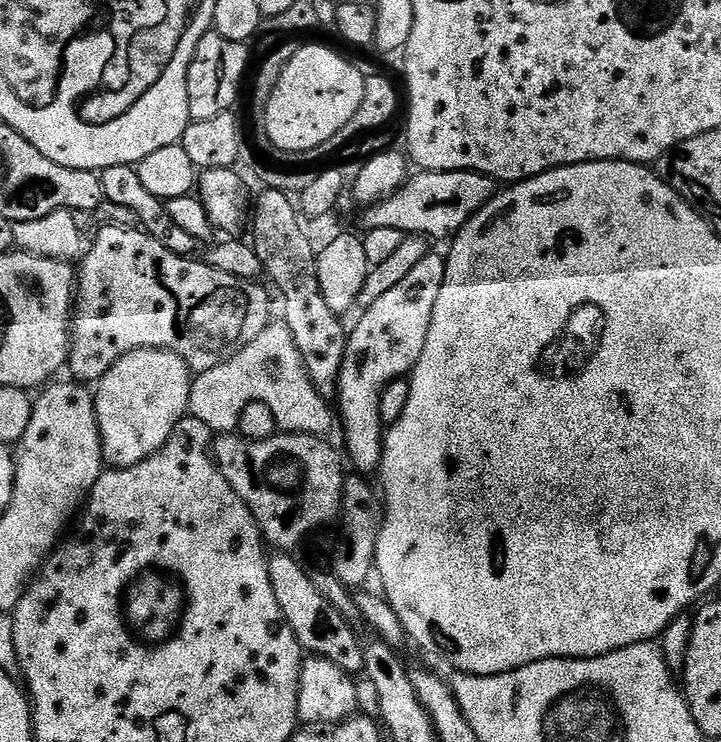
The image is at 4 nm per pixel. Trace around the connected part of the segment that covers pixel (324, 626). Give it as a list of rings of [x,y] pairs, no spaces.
[[[269,555],[268,573],[270,586],[274,586],[274,598],[278,598],[278,606],[282,606],[282,614],[290,630],[294,630],[301,649],[305,653],[321,656],[342,666],[349,674],[363,673],[364,644],[356,637],[357,629],[349,625],[346,618],[323,597],[309,576],[309,569],[303,568],[292,556],[295,555]]]

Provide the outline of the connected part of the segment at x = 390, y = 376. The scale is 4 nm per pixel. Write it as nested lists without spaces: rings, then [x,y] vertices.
[[[429,250],[428,253],[426,254],[426,258],[422,258],[422,262],[418,262],[418,266],[414,266],[414,270],[410,270],[410,274],[406,274],[406,278],[402,278],[402,282],[398,282],[398,286],[394,286],[392,290],[386,290],[386,294],[382,294],[382,298],[378,298],[378,302],[374,302],[374,306],[370,306],[369,308],[363,309],[363,311],[359,313],[361,315],[360,321],[358,321],[357,324],[353,326],[353,328],[351,326],[350,331],[347,333],[347,344],[345,346],[345,356],[342,358],[341,372],[340,372],[340,377],[337,380],[336,395],[334,397],[334,400],[335,400],[335,403],[337,402],[340,403],[340,412],[338,408],[338,424],[339,424],[339,427],[340,427],[340,424],[342,427],[344,427],[344,444],[346,447],[348,447],[348,456],[349,456],[349,457],[347,456],[347,459],[350,461],[350,464],[351,464],[350,459],[352,459],[352,464],[354,467],[356,467],[353,469],[355,469],[357,473],[360,473],[360,474],[375,473],[377,469],[379,469],[381,460],[384,459],[384,437],[386,435],[386,428],[385,428],[385,425],[380,423],[380,403],[382,402],[382,394],[386,390],[386,386],[390,386],[390,382],[394,382],[395,380],[407,377],[409,373],[411,373],[412,367],[416,365],[416,363],[418,362],[418,358],[422,354],[422,346],[426,346],[426,334],[430,334],[430,318],[434,314],[434,302],[438,302],[438,290],[442,288],[442,282],[444,281],[444,262],[445,262],[445,257],[441,255],[441,253],[439,256],[439,254],[436,253],[436,250]]]

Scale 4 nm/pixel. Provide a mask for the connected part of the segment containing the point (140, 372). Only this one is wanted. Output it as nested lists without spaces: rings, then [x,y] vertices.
[[[139,348],[120,359],[94,388],[96,417],[104,443],[104,458],[112,468],[129,468],[150,458],[170,438],[174,426],[189,415],[194,373],[178,354],[161,348]]]

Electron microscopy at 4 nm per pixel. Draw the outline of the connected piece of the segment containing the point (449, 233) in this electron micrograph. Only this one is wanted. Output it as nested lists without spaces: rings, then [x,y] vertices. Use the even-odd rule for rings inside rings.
[[[420,170],[415,174],[417,176],[409,175],[397,192],[391,192],[389,196],[363,209],[365,229],[390,226],[390,230],[414,236],[451,238],[498,191],[497,181],[488,176],[481,176],[478,172]]]

